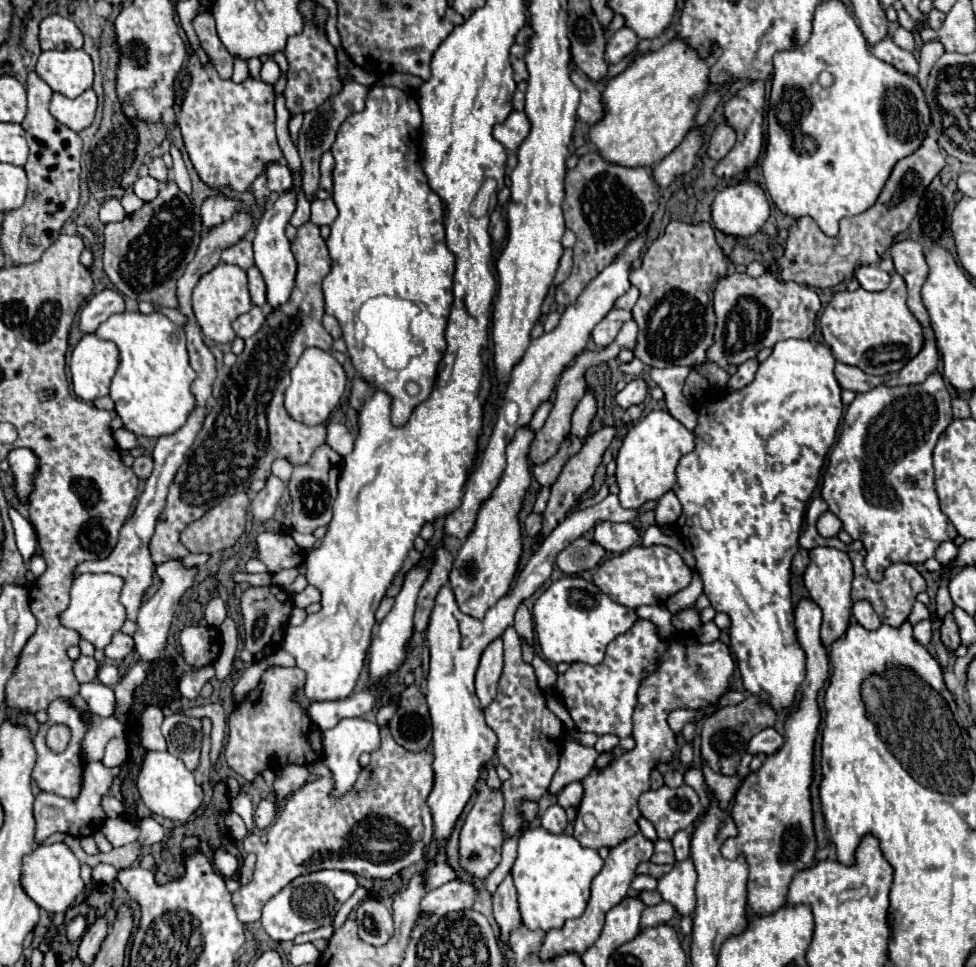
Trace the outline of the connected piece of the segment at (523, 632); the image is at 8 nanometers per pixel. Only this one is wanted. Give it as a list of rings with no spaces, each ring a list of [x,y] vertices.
[[[521,604],[517,614],[515,614],[515,630],[529,646],[535,646],[535,642],[533,642],[533,618],[531,618],[531,612],[527,610],[525,604]]]

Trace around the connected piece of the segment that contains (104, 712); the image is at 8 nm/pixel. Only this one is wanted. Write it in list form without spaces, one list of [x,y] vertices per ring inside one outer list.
[[[97,680],[87,682],[87,684],[81,686],[79,694],[87,700],[91,712],[95,712],[99,716],[111,716],[113,714],[115,702],[111,700],[111,688],[109,686],[105,686],[105,684],[97,682]]]

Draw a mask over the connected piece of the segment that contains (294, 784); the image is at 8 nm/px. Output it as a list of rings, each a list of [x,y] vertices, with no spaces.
[[[285,766],[275,774],[275,794],[277,798],[287,798],[293,790],[303,786],[309,778],[309,770],[305,766]]]

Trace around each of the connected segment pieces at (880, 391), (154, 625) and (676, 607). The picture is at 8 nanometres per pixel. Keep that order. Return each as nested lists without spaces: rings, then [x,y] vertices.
[[[931,374],[921,384],[911,386],[877,386],[869,392],[857,394],[845,412],[841,436],[831,450],[827,470],[823,474],[821,498],[829,510],[843,522],[843,530],[853,538],[861,540],[865,548],[865,570],[867,576],[877,582],[881,580],[887,566],[895,562],[923,564],[933,558],[935,548],[941,542],[953,540],[953,524],[939,508],[939,498],[933,486],[933,462],[931,452],[941,432],[951,424],[951,396],[941,374]]]
[[[169,560],[165,564],[155,566],[155,572],[161,578],[161,588],[155,592],[153,598],[149,598],[141,610],[139,610],[139,618],[137,618],[137,632],[133,634],[135,640],[135,650],[139,654],[141,662],[153,664],[159,660],[159,656],[163,654],[165,646],[167,646],[167,638],[169,638],[169,628],[175,616],[175,608],[179,604],[179,598],[183,596],[183,592],[193,584],[193,578],[197,574],[197,568],[185,568],[181,564],[181,560]]]
[[[695,572],[695,574],[693,574],[691,584],[689,584],[687,588],[683,588],[681,592],[673,594],[673,596],[665,602],[665,606],[667,606],[667,610],[669,610],[671,614],[677,614],[679,610],[685,610],[685,608],[693,606],[693,604],[695,604],[695,600],[701,596],[701,592],[703,592],[703,584],[701,584],[699,574]]]

